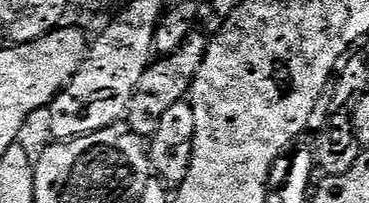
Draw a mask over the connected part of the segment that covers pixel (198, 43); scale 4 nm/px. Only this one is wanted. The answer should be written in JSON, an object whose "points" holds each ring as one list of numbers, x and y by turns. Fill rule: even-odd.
{"points":[[191,34,173,55,156,58,141,77,125,116,126,126,130,127,133,134,140,137,155,135,157,125,161,125,161,117,165,117,165,112,188,98,193,81,207,56,208,36,199,34]]}

